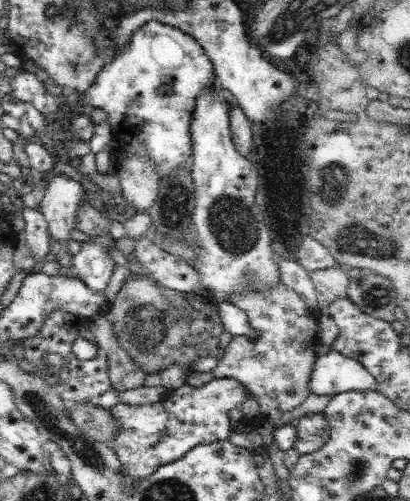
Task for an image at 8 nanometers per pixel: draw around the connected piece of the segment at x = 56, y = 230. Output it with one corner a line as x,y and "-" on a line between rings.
67,174
50,177
46,194
39,209
47,220
49,236
52,238
52,241
50,241
51,251
56,255
55,261
60,264
63,277
73,276
72,271
70,271
73,265
73,257
66,250
67,240
72,239
72,231
76,229
77,211
87,195
83,191
79,181
70,178

